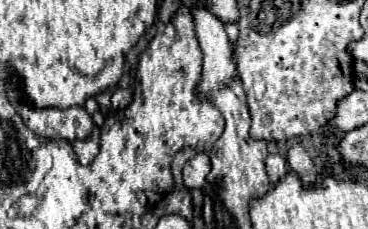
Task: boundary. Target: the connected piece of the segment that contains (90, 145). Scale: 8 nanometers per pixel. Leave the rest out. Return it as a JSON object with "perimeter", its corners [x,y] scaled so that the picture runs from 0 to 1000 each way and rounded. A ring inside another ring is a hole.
{"perimeter":[[[255,546],[255,563],[250,563],[250,581],[234,598],[234,607],[207,607],[201,624],[196,624],[196,642],[201,642],[201,668],[207,668],[207,686],[212,686],[212,703],[223,712],[223,721],[239,721],[255,686],[261,686],[261,668],[266,668],[266,607],[272,607],[272,572],[266,572],[266,555]]]}

